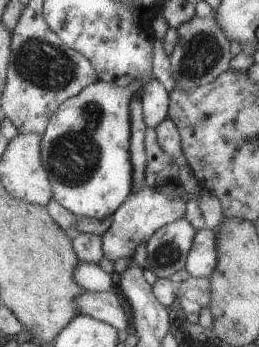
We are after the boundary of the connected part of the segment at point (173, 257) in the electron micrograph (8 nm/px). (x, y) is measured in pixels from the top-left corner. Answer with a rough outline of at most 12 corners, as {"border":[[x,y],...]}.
{"border":[[184,217],[146,239],[143,269],[181,271],[195,232]]}

